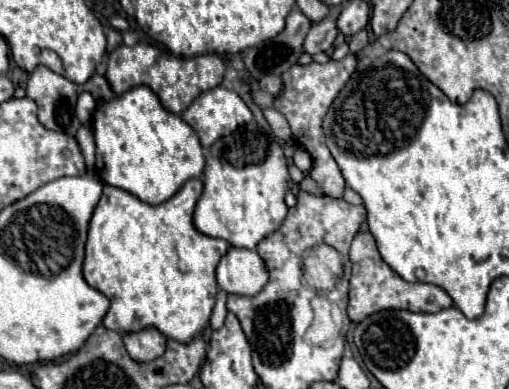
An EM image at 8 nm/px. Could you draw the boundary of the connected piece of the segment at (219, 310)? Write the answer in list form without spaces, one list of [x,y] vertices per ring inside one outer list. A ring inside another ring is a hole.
[[[219,291],[217,293],[217,303],[215,303],[215,309],[213,309],[213,315],[211,315],[211,329],[219,329],[223,325],[225,315],[227,315],[225,301],[227,301],[227,293]]]

